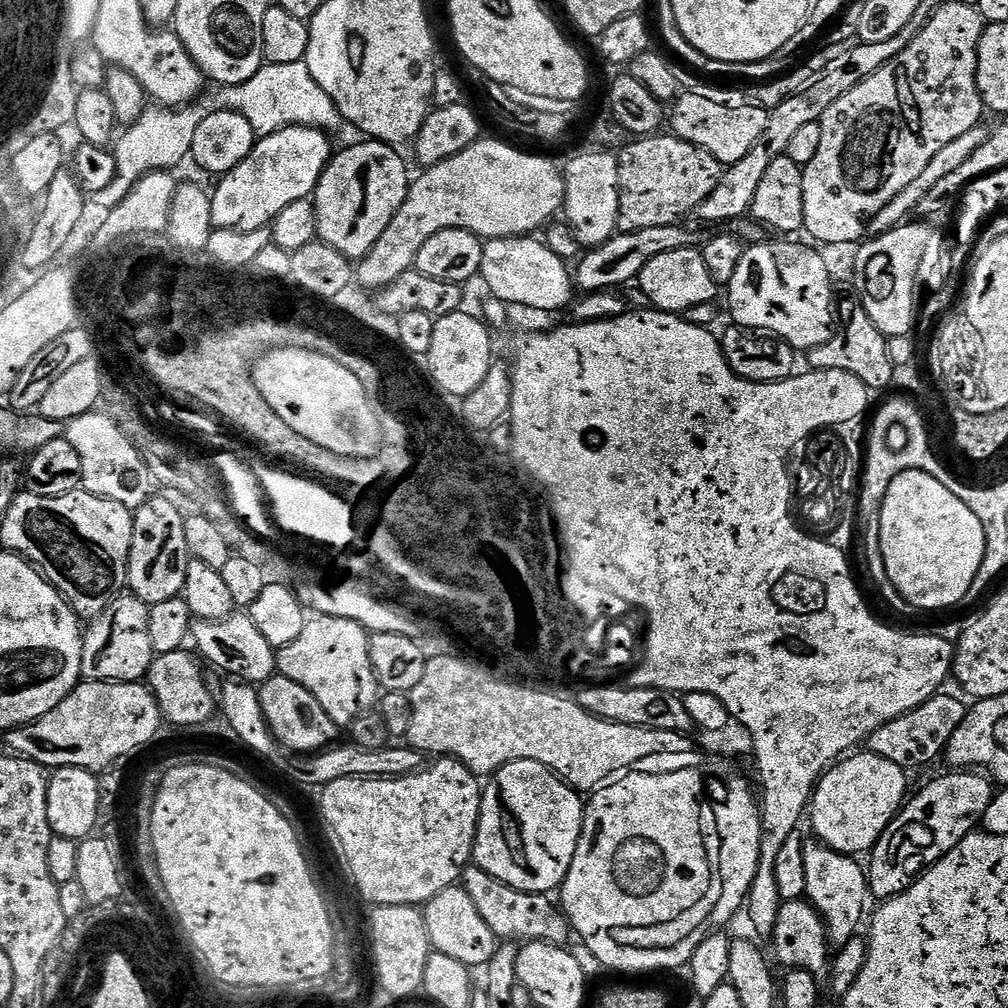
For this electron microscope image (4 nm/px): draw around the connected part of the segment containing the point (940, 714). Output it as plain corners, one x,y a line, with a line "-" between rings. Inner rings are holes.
941,690
922,706
886,722
886,726
878,726
878,730
868,736
867,751
878,754
886,758
886,762
894,762
905,770
924,768
927,764
934,763
939,756
941,759
945,755
950,738
954,738
954,730
962,726
969,710
967,703
963,704
958,697
947,696
946,693
947,691

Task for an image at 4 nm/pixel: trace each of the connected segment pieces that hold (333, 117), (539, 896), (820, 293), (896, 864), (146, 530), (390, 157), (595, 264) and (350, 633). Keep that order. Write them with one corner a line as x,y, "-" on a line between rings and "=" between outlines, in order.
299,60
292,63
265,63
260,68
258,74
254,74
253,78
248,79
244,83
219,85
207,89
198,99
190,105
183,105
177,109
165,108
163,106
150,106
143,112
142,118
137,123
129,125
124,134
115,141
113,156
116,160
116,176
114,182
105,189
91,193
90,202
103,210
111,210
121,204
126,198
126,194
133,189
133,186
141,179
141,177
153,171
174,170
184,160
189,159
193,148
195,131
198,126
210,116
210,114
218,112
234,111
242,114
251,124
258,138
269,136
276,133
280,129
288,128
290,125
310,125
314,128
321,128
327,132
334,132
344,124
343,116
334,102
330,94
322,86
318,85
307,61
=
474,862
469,863
464,870
462,887
470,899
474,901
474,907
490,930
494,930
497,941
531,942
541,940
547,944
567,945
570,937
570,921
558,907
557,901
551,895
542,892
523,892
506,886
498,878
486,874
=
804,244
745,247
742,262
738,262
738,270
734,270
734,278
726,286
731,323
742,328
770,330
797,350
818,348
831,339
838,324
832,276
827,262
812,248
=
948,770
945,776
930,781
905,803
867,857
869,893
883,902
905,892
924,871
950,854
962,838
977,831
993,795
993,781
976,770
=
153,495
143,508
135,509
128,555
127,591
149,606
166,602
184,591
189,554
186,546
185,513
172,500
=
371,138
363,142
365,144
356,144
333,155
324,167
314,193
319,239
353,262
363,260
374,242
382,238
382,230
386,230
390,218
398,214
410,183
408,168
393,145
=
677,222
666,226
650,226
637,232
620,232
605,244
587,249
574,264
575,287
581,293
587,294
616,290
633,283
639,277
642,266
650,262
650,258
658,258
658,254
666,254
670,250
694,248
701,243
699,234
683,228
684,226
683,223
=
313,615
305,619
302,634
277,651
276,671
298,682
298,686
306,686
318,698
322,710
330,714
337,729
347,729
359,716
377,707
382,692
370,662
369,639
367,630
350,618

